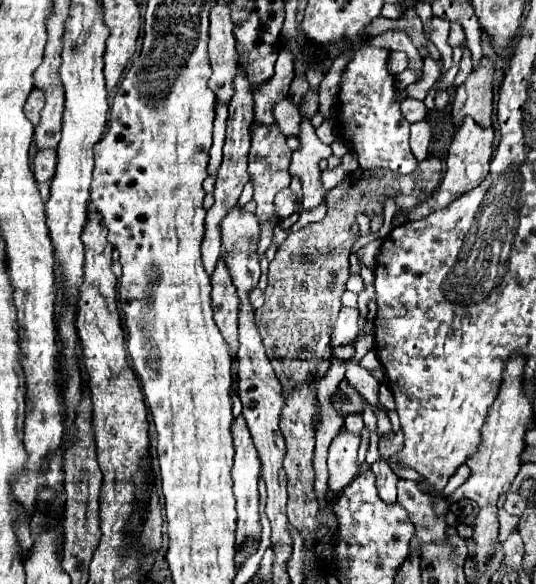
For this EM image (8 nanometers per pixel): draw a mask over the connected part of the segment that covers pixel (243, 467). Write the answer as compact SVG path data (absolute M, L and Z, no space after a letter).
M236 418L232 424L232 436L234 436L234 468L232 468L232 478L234 478L234 494L236 494L236 510L238 510L238 530L236 530L236 546L242 548L246 540L256 540L260 542L260 514L258 514L258 476L260 476L260 460L254 448L254 442L250 438L248 426L244 418Z

